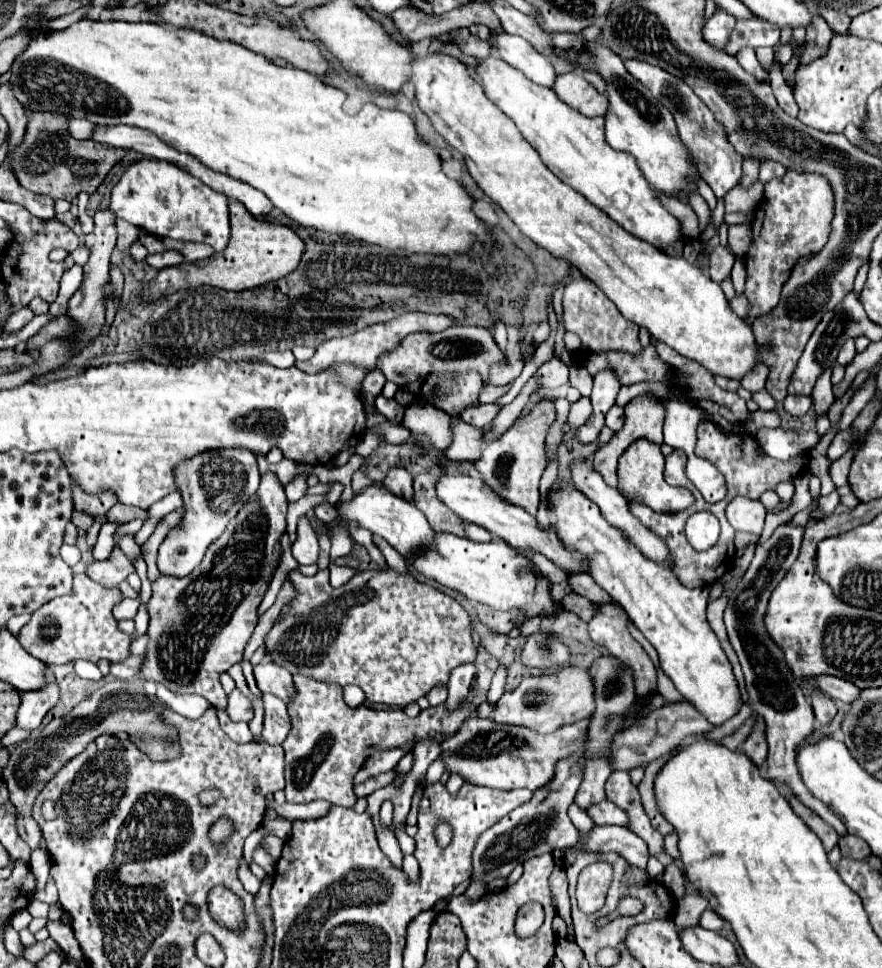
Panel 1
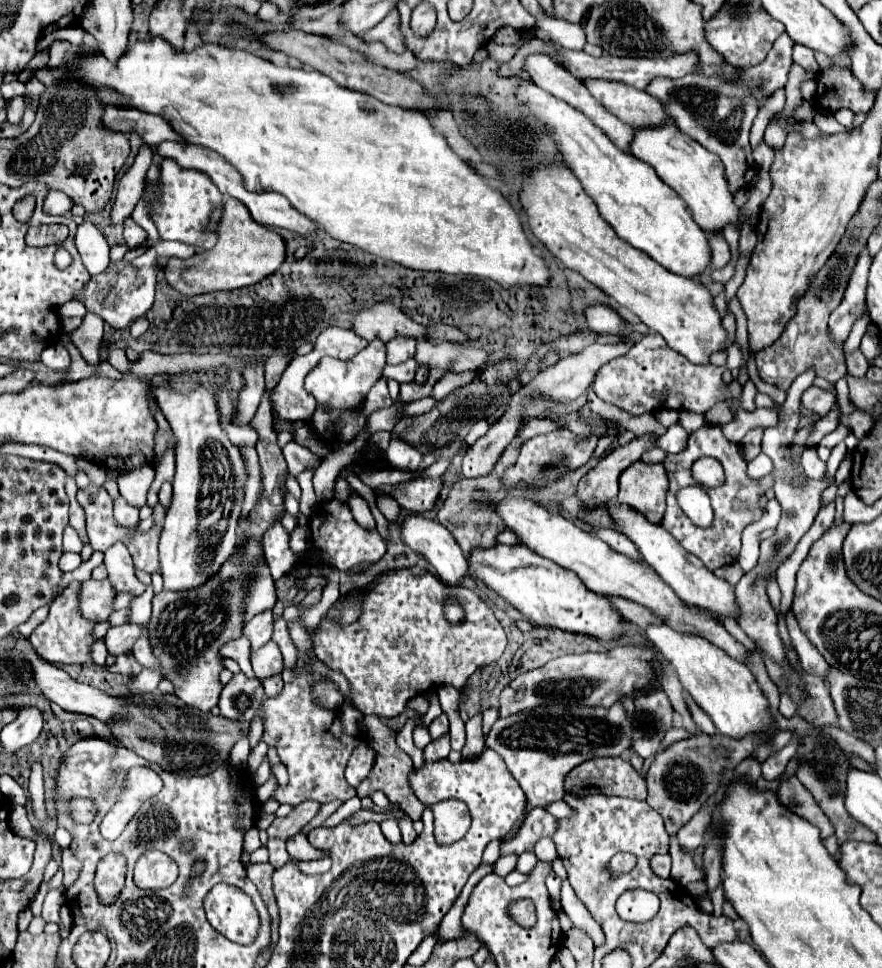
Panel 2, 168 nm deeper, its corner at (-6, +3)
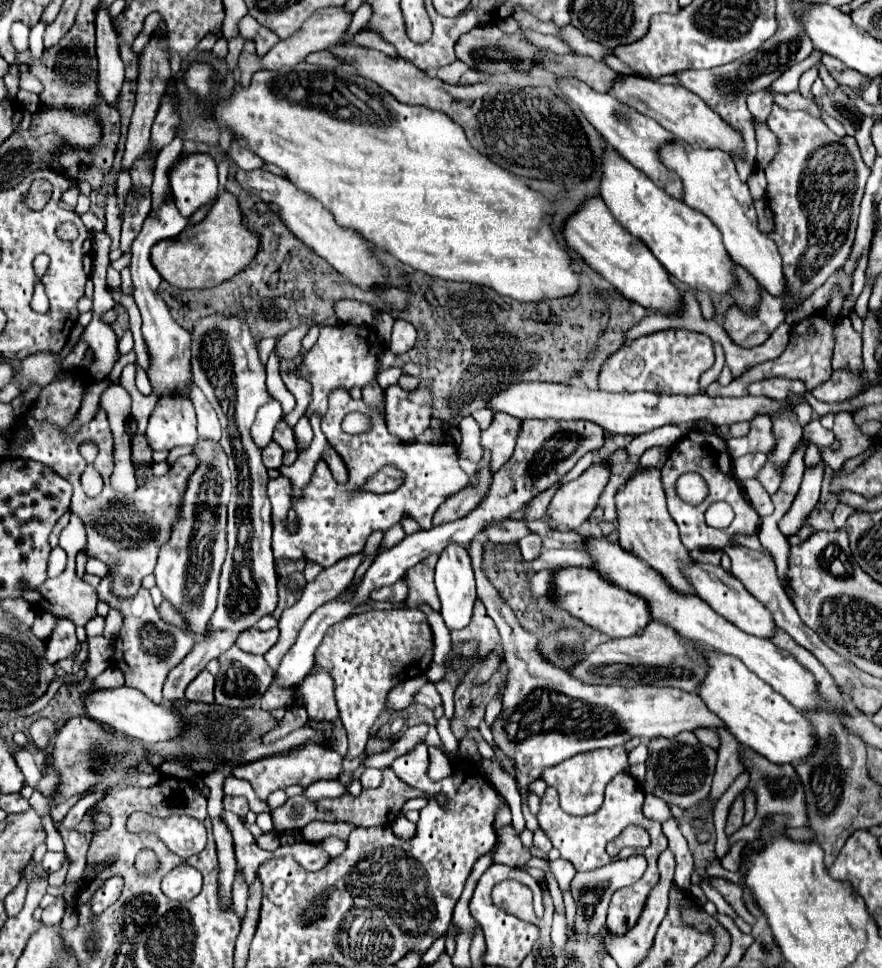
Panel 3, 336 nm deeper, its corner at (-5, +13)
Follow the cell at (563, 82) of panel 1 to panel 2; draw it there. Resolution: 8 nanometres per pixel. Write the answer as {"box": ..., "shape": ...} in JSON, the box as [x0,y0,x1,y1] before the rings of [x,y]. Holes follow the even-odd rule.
{"box":[584,80,674,128],"shape":[[[584,80],[586,88],[598,102],[602,102],[614,116],[634,128],[656,128],[662,124],[674,124],[672,116],[658,98],[644,90],[614,80]]]}

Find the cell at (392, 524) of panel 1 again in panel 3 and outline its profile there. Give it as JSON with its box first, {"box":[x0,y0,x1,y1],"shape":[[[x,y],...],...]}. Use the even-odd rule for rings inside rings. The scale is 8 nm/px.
{"box":[435,544,477,630],"shape":[[[449,544],[437,562],[435,568],[435,586],[437,594],[441,600],[441,616],[447,624],[449,630],[459,630],[465,628],[471,622],[471,612],[473,612],[473,602],[477,598],[475,594],[475,580],[473,580],[473,568],[469,560],[469,552],[465,546],[459,544]]]}

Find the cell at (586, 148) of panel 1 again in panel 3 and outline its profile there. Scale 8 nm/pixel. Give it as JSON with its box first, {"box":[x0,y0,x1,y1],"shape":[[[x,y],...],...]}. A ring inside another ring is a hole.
{"box":[599,148,733,292],"shape":[[[603,148],[599,194],[613,218],[629,234],[643,240],[671,276],[689,288],[729,292],[733,284],[731,258],[721,242],[721,232],[717,232],[717,226],[703,212],[689,208],[683,200],[657,188],[653,180],[643,172],[637,172],[637,168],[627,164],[627,160],[613,148]]]}

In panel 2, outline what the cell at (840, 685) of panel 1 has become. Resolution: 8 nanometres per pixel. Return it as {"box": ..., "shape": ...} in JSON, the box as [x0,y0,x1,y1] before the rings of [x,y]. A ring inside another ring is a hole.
{"box":[786,610,828,678],"shape":[[[792,610],[786,612],[786,626],[788,626],[788,634],[792,638],[792,646],[794,650],[798,652],[798,658],[800,658],[800,664],[804,670],[810,670],[810,674],[818,674],[824,678],[826,674],[826,668],[828,662],[818,654],[818,650],[812,646],[812,642],[802,634],[798,622],[796,622],[796,616]]]}

